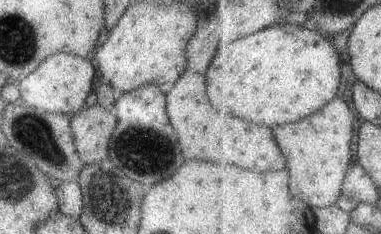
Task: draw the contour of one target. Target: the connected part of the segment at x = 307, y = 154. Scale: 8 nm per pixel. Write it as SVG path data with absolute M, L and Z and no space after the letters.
M336 97L321 111L307 116L305 119L282 124L274 128L278 136L278 144L282 144L282 152L290 160L290 188L294 196L306 201L310 207L327 207L335 205L336 200L343 194L343 185L348 168L351 167L352 142L354 142L354 112L346 100Z

